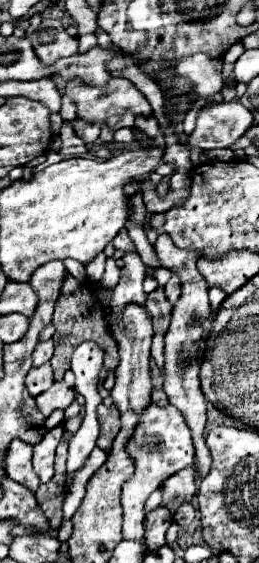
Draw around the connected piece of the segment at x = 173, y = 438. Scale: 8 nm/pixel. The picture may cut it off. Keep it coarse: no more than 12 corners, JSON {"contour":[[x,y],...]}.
{"contour":[[151,404],[127,444],[122,535],[143,540],[143,506],[165,478],[193,466],[175,406]]}

